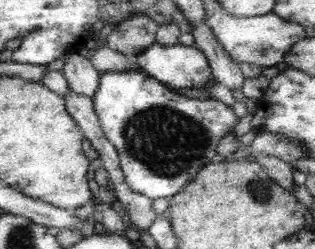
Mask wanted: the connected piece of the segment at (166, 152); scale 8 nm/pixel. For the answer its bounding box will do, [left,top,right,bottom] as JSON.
[92,68,240,199]

